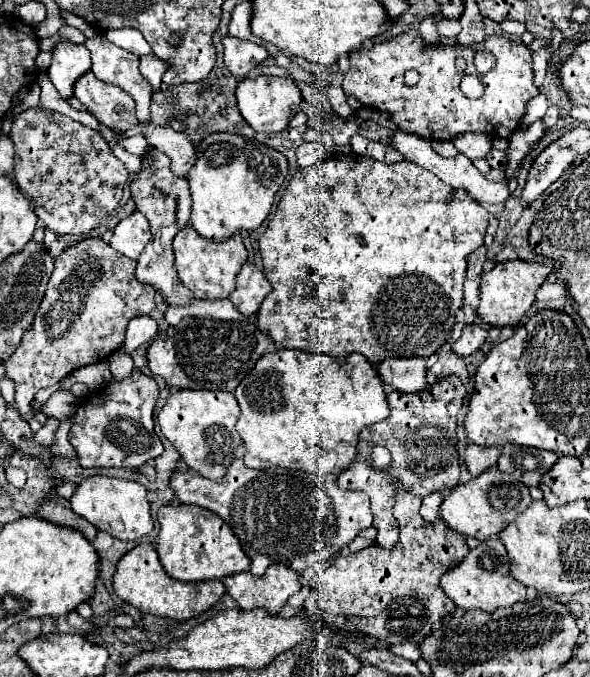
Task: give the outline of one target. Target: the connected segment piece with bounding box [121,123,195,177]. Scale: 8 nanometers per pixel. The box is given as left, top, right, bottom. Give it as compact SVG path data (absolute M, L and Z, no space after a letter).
M153 123L149 125L137 125L121 133L121 137L131 137L137 133L145 133L147 141L161 153L165 153L171 159L171 169L173 175L185 177L189 169L195 163L195 145L189 141L185 133L173 131L171 127L157 127Z

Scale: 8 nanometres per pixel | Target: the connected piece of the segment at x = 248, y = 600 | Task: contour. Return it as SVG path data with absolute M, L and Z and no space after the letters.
M269 565L269 569L265 571L265 575L261 577L255 577L253 573L245 571L245 573L237 573L237 575L229 575L223 579L223 585L227 589L227 593L239 603L239 607L243 611L251 611L251 609L269 609L269 613L279 613L285 605L287 605L287 599L297 593L301 589L301 573L295 573L293 569L285 567L285 565Z

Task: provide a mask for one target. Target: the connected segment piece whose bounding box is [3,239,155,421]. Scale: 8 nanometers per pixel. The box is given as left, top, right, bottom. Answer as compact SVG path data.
M83 239L67 247L55 261L55 269L49 279L47 293L41 301L41 307L33 319L31 329L27 329L17 351L3 363L5 375L15 381L15 403L21 417L29 421L35 415L29 403L35 399L35 393L39 389L59 383L65 375L77 371L83 365L103 361L115 349L119 349L129 319L139 315L149 315L151 309L155 307L153 297L155 297L155 289L153 287L149 289L149 285L141 285L135 279L135 261L111 249L103 239Z

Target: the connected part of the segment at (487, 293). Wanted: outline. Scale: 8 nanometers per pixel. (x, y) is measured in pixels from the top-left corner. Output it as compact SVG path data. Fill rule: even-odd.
M515 259L515 261L505 261L505 263L497 263L493 269L485 271L481 275L481 285L479 285L479 307L477 313L483 317L483 321L487 325L517 325L523 315L529 311L529 307L535 301L535 291L537 287L545 281L545 277L553 271L551 263L533 263L533 261L523 261L523 259Z

